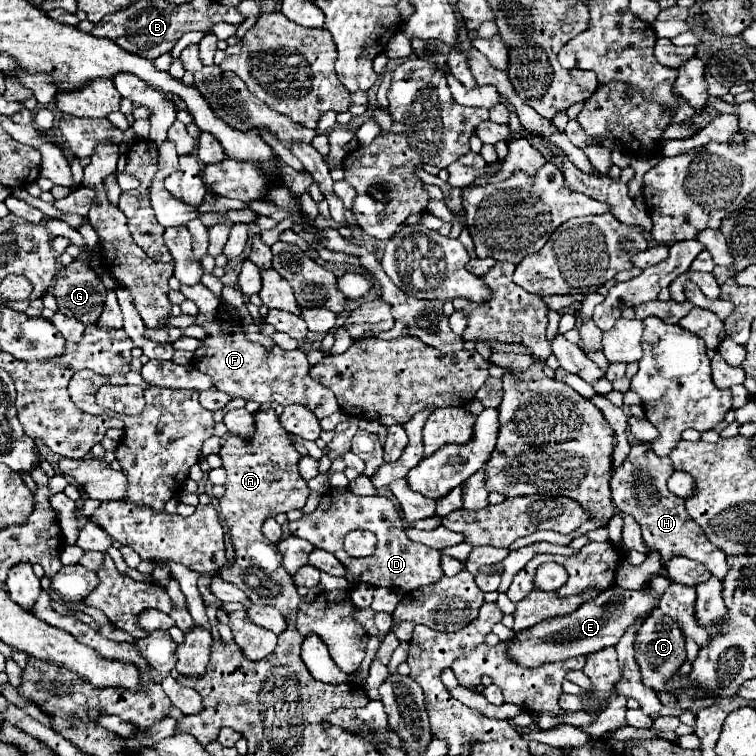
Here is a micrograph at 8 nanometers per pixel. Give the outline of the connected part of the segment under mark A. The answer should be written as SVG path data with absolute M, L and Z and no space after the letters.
M274 409L254 411L254 435L250 439L228 435L220 457L226 469L226 495L220 499L220 509L230 529L230 541L234 545L234 561L230 567L220 571L220 577L238 589L242 589L252 603L276 607L288 621L287 628L277 636L284 645L296 645L296 611L300 595L296 591L292 575L282 567L280 551L262 535L262 523L268 517L286 513L292 509L302 509L310 489L298 473L300 453L294 449L292 439L280 427Z

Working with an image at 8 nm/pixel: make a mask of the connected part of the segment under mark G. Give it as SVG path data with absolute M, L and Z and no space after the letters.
M72 261L62 267L56 275L52 293L58 301L58 311L84 325L98 321L106 301L102 279L84 261Z

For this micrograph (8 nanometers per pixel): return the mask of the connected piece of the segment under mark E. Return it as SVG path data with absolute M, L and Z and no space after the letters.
M654 575L650 579L650 587L642 587L638 591L628 591L618 585L612 585L610 589L600 593L594 601L580 605L574 613L542 621L540 625L526 629L526 633L516 635L514 645L510 647L512 653L510 657L522 667L538 667L542 663L564 661L576 655L590 655L604 647L616 645L616 641L620 641L624 631L636 623L638 615L644 615L648 609L658 605L658 599L668 585L670 581L660 575Z

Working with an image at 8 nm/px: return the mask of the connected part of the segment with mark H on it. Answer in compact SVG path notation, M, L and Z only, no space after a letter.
M634 443L628 457L614 471L614 475L610 479L612 501L620 511L630 513L640 523L642 539L644 539L644 545L648 547L646 555L650 555L654 551L660 553L662 565L666 565L668 559L678 557L678 555L700 561L722 581L728 573L726 555L716 545L712 545L708 541L708 537L704 537L704 531L700 529L700 525L696 525L696 521L692 521L692 517L688 517L684 499L680 499L668 491L666 481L672 473L674 473L674 469L672 469L672 461L668 457L660 459L650 449L650 445Z

